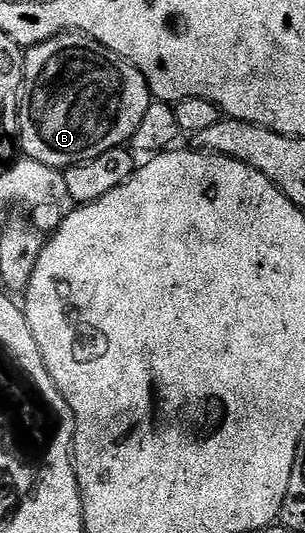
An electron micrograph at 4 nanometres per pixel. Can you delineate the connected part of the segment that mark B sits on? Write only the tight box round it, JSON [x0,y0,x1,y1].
[18,32,152,171]

